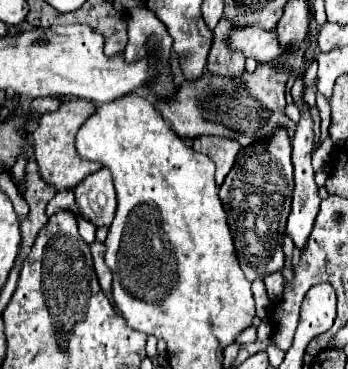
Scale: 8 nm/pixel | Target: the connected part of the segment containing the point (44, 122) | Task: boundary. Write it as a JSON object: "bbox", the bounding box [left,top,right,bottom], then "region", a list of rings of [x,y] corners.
{"bbox":[32,99,100,191],"region":[[[66,99],[58,111],[54,113],[44,113],[38,121],[36,131],[32,133],[32,147],[36,163],[40,167],[40,175],[42,179],[56,187],[56,191],[72,191],[82,179],[86,179],[88,175],[96,173],[100,169],[100,165],[92,163],[92,161],[84,161],[78,157],[76,149],[74,149],[74,135],[80,129],[80,125],[94,113],[94,105],[90,101],[84,99]]]}

